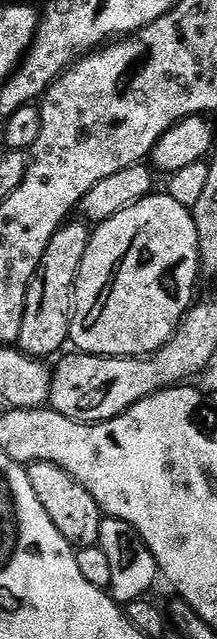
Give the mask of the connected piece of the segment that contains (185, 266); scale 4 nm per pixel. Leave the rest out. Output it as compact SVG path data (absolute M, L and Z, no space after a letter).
M152 194L146 196L137 206L129 206L129 210L121 210L113 218L102 221L92 231L91 241L83 255L83 261L75 278L73 289L73 307L71 310L71 334L69 337L72 345L76 344L80 353L88 356L113 356L116 358L147 358L152 352L158 352L171 340L171 335L179 329L179 323L187 314L195 296L195 283L201 280L199 266L199 243L197 242L197 226L191 216L191 209L181 206L181 202L173 202L173 198L166 194Z

